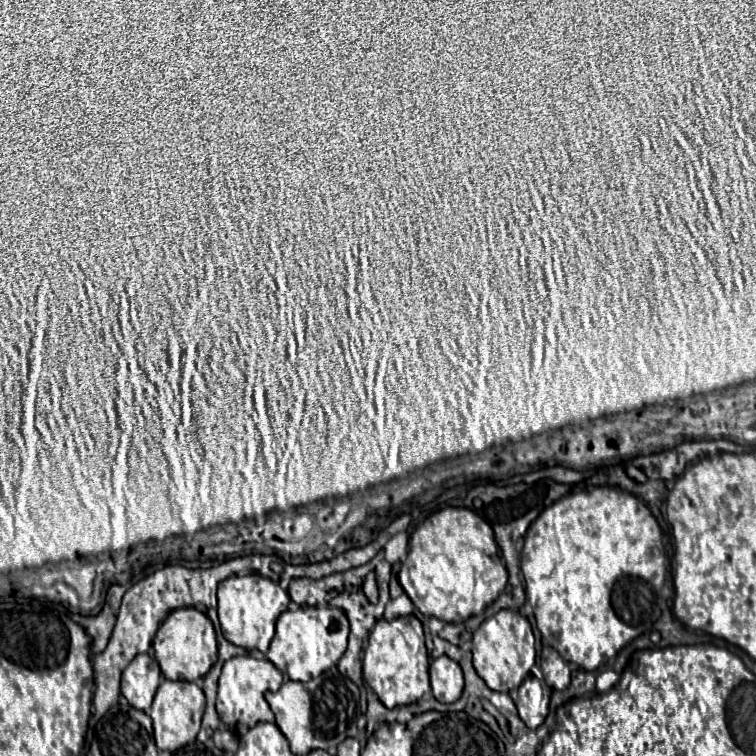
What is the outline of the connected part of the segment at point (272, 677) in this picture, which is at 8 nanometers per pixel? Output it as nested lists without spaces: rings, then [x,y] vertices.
[[[234,656],[222,666],[218,679],[218,700],[216,712],[222,724],[236,736],[244,736],[248,728],[258,722],[274,722],[274,714],[268,706],[264,694],[267,691],[277,692],[283,683],[283,674],[268,660],[256,660],[252,656]]]

